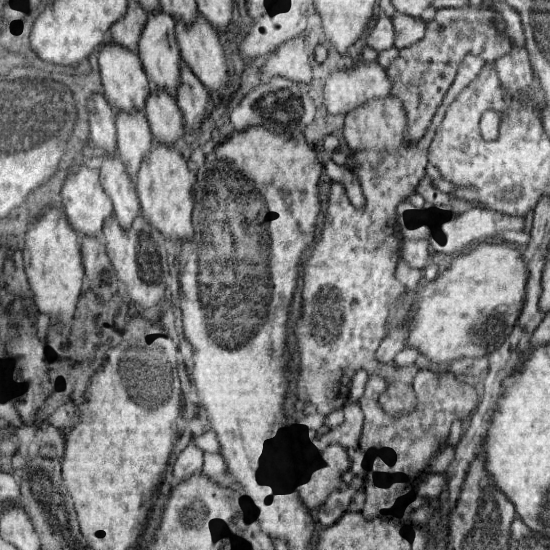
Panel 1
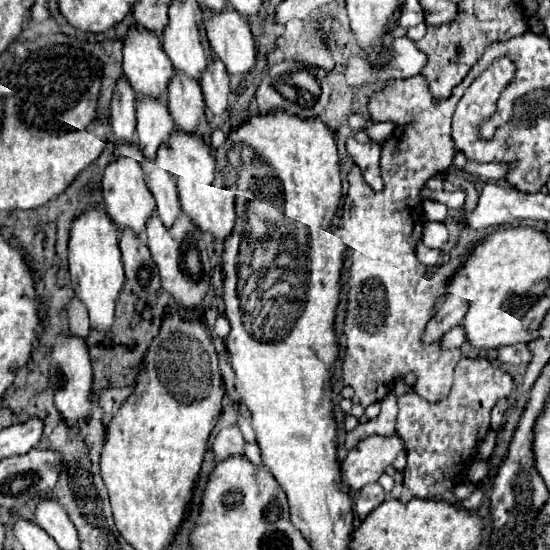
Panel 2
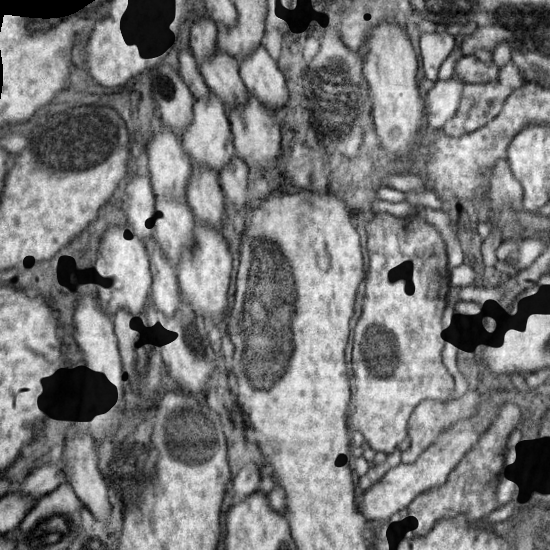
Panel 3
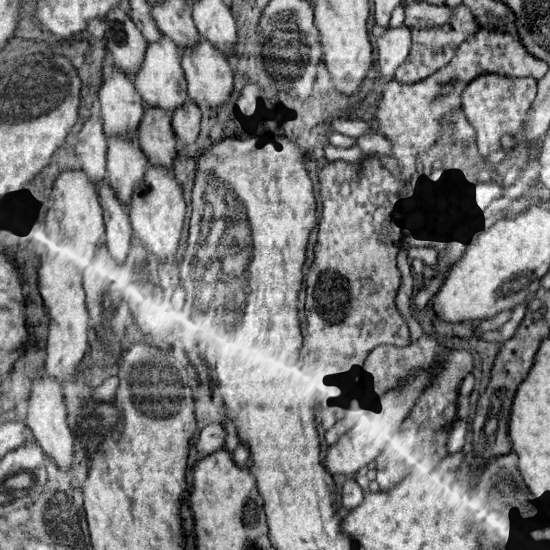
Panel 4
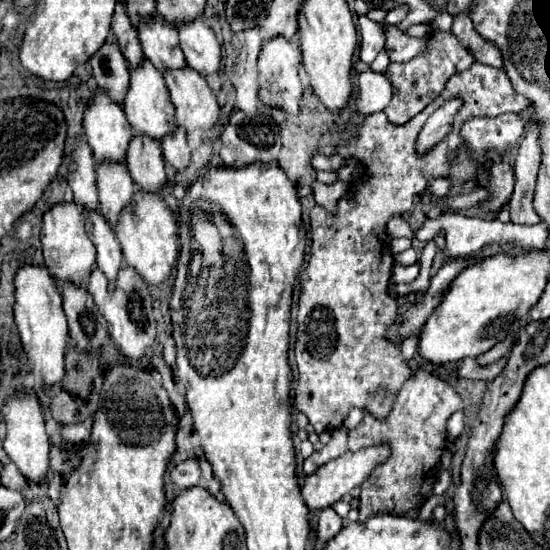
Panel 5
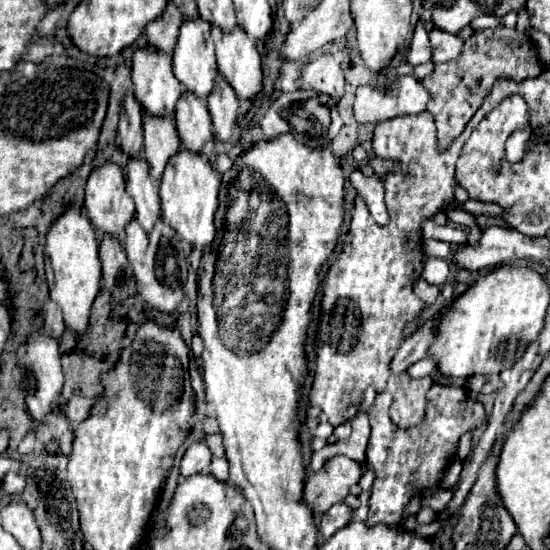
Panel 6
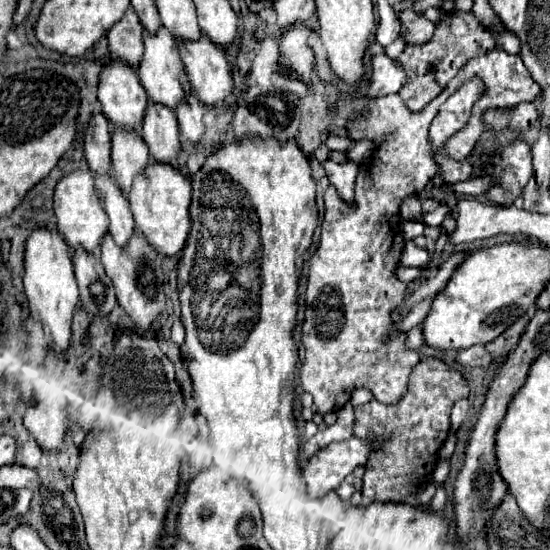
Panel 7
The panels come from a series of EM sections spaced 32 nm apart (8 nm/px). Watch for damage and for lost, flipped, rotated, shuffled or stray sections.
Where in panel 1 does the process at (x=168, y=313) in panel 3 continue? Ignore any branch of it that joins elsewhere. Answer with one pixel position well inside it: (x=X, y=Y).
(x=122, y=192)

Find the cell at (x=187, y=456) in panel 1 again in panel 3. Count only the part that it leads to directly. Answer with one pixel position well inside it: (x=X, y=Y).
(x=249, y=481)

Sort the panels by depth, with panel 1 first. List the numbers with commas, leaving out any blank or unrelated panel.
1, 6, 2, 7, 5, 4, 3

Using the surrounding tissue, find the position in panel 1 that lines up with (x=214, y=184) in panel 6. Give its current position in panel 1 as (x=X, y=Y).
(x=191, y=183)

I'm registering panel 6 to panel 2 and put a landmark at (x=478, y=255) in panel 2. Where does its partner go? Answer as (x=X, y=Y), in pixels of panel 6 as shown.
(x=479, y=294)

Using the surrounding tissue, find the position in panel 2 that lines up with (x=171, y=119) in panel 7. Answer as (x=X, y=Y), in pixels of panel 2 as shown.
(x=197, y=96)

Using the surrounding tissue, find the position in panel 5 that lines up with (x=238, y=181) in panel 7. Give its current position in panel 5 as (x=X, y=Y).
(x=224, y=203)

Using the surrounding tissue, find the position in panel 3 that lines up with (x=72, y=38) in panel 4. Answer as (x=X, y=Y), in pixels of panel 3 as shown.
(x=119, y=92)

